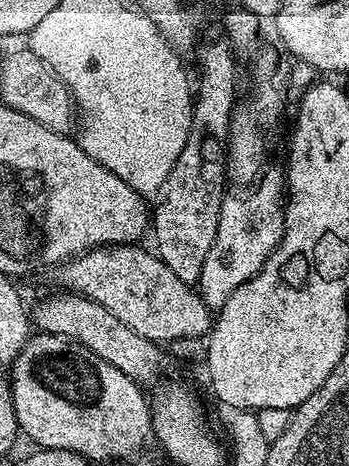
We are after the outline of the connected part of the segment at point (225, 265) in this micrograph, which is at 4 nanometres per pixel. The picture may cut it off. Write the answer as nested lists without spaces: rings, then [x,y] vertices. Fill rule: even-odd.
[[[281,169],[269,170],[259,177],[249,192],[231,193],[222,199],[216,240],[204,260],[204,268],[196,283],[198,293],[211,312],[221,310],[228,296],[232,296],[232,292],[236,292],[240,284],[252,280],[252,276],[260,272],[260,268],[266,263],[268,256],[272,256],[284,236],[284,174]]]

